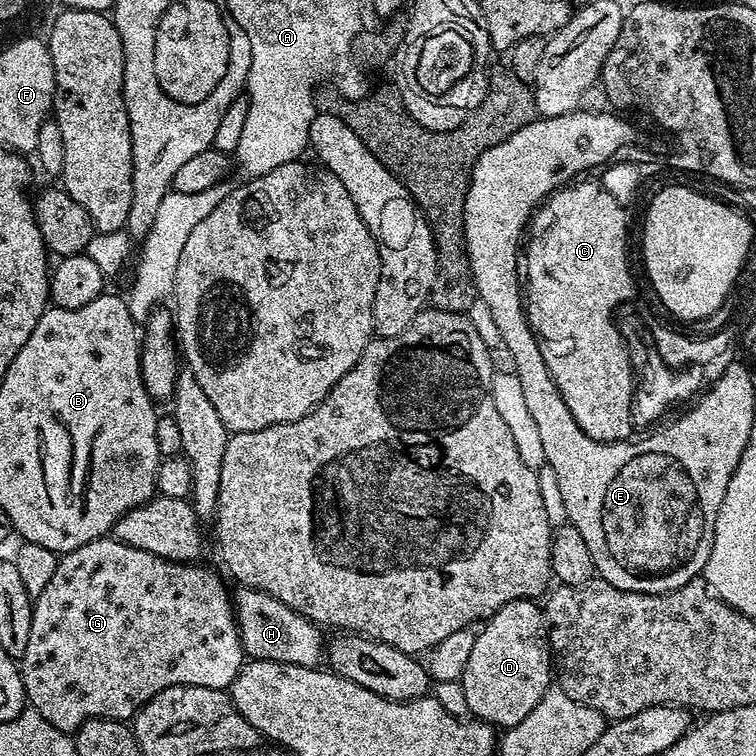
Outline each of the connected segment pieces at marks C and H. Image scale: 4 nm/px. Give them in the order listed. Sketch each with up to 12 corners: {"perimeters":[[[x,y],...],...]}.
{"perimeters":[[[557,188],[526,232],[526,311],[574,422],[627,441],[628,216]],[[262,590],[234,592],[251,659],[321,663],[317,625]]]}

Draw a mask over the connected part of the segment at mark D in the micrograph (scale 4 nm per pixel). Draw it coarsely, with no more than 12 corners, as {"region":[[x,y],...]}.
{"region":[[541,605],[483,621],[459,681],[469,713],[518,726],[553,683]]}

